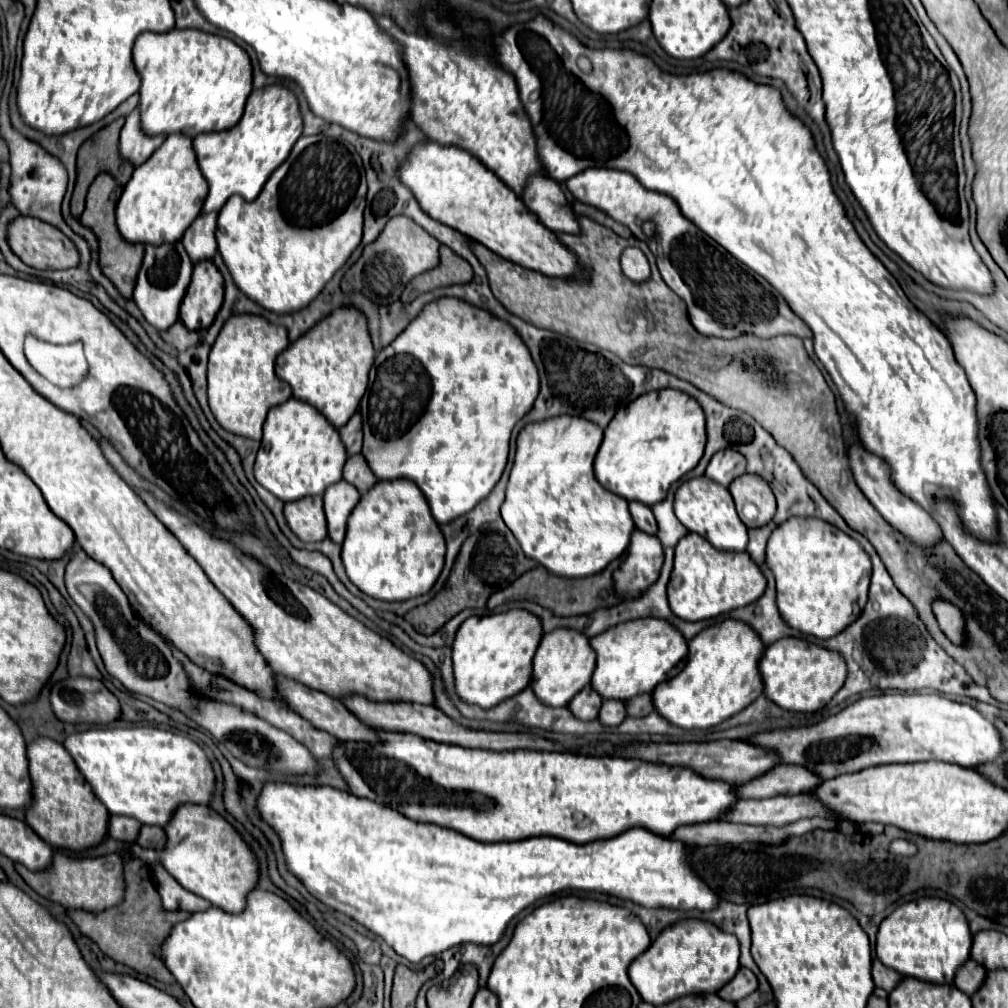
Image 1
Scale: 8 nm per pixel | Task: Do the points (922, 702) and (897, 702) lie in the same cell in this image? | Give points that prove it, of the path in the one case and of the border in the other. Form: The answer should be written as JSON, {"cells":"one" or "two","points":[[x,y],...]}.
{"cells":"one","points":[[910,705]]}

